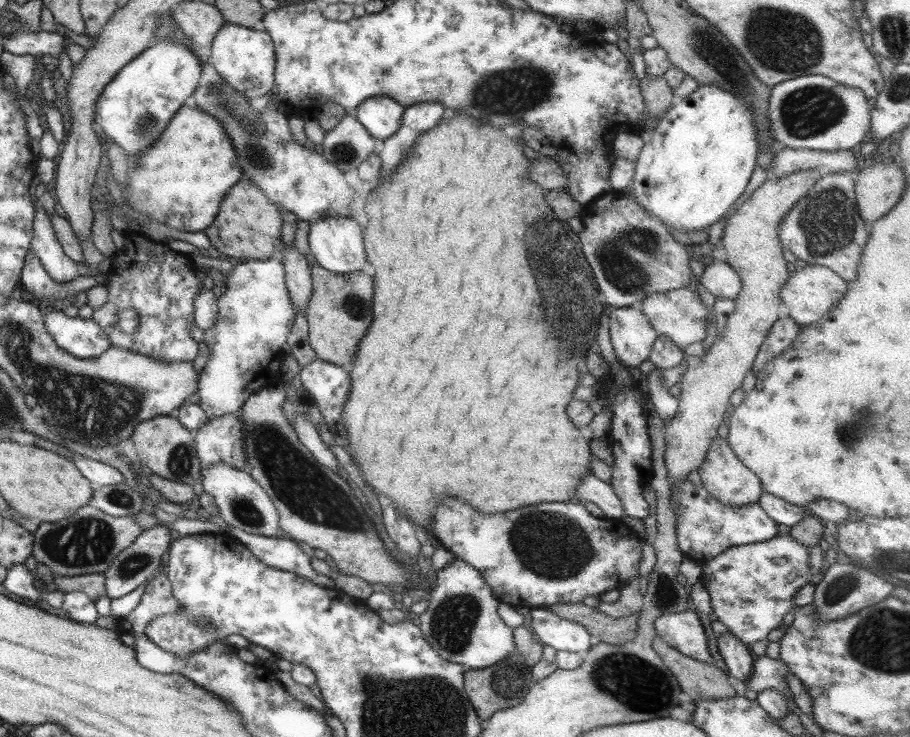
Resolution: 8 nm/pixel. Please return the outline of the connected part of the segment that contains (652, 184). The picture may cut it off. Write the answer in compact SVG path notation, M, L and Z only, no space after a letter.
M698 85L688 98L675 99L674 104L664 113L663 118L655 124L655 128L651 130L651 135L645 138L645 143L641 147L639 154L634 160L634 176L630 187L633 189L633 197L639 206L643 206L645 212L654 219L657 219L661 224L671 226L675 230L702 230L707 229L710 224L713 224L720 216L724 215L731 204L735 203L743 190L748 184L752 170L757 168L756 156L758 153L758 138L756 137L756 128L751 117L749 108L743 104L741 98L735 98L729 91L723 90L715 85Z

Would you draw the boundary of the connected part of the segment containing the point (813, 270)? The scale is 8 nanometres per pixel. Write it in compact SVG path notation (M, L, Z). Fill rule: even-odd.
M806 265L796 269L795 273L791 274L780 288L781 311L792 318L795 324L813 325L817 320L826 316L830 308L840 298L843 298L847 287L848 283L832 270L819 265Z

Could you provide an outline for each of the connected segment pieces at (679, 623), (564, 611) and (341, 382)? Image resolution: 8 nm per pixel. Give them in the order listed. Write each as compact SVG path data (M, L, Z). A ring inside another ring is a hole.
M692 609L657 615L653 624L657 636L671 648L693 660L711 663L703 627Z
M582 602L550 604L543 608L559 618L580 624L591 636L597 636L604 643L621 644L636 637L638 614L611 618L593 607L583 605Z
M315 358L299 369L297 377L318 406L322 419L334 436L334 443L347 450L348 440L345 438L348 432L342 421L342 408L350 389L348 373L340 366Z

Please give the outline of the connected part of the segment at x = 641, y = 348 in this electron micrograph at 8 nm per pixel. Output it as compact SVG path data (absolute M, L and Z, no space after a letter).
M638 305L610 309L608 333L616 358L626 369L648 358L658 335Z

